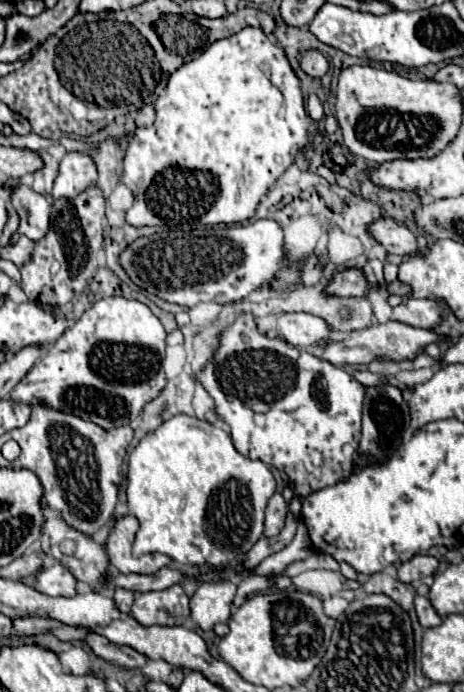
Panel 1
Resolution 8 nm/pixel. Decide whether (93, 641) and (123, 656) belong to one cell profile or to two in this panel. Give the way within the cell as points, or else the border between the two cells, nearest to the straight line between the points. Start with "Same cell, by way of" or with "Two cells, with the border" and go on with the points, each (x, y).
Same cell, by way of (107, 652)

